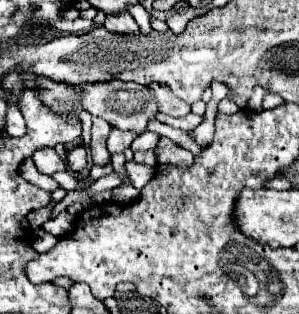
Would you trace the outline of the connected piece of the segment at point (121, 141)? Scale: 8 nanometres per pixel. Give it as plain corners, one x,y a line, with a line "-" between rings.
112,128
110,132
110,138
108,138
108,150
114,154
114,152
124,152
126,148
130,148
132,140
136,138
138,134
136,132
124,132
124,130
118,130
118,128

